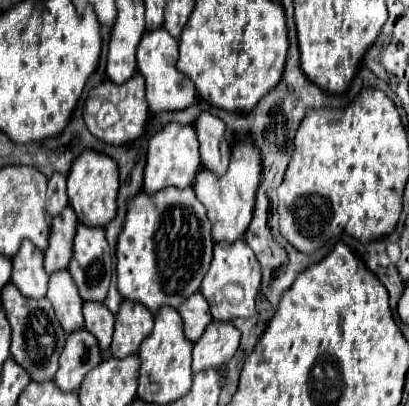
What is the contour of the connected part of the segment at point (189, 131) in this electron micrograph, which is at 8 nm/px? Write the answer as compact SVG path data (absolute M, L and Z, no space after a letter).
M170 121L164 125L150 141L148 141L148 155L146 155L146 171L144 171L144 191L156 193L164 187L178 187L184 189L192 185L192 177L196 175L196 169L200 169L200 153L198 153L198 141L196 131L192 125L182 125L176 121Z

